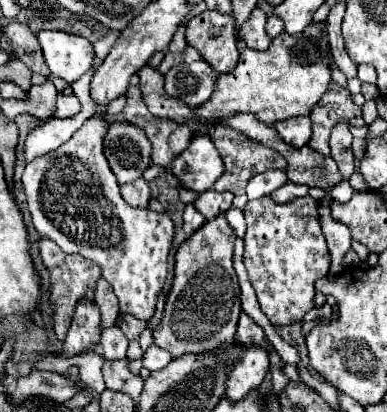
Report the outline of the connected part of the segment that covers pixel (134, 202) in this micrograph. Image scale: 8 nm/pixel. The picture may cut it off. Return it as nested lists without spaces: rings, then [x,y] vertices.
[[[143,178],[129,182],[129,184],[121,184],[119,188],[121,188],[121,196],[127,204],[131,204],[135,208],[147,208],[151,194],[149,194],[149,186]]]

